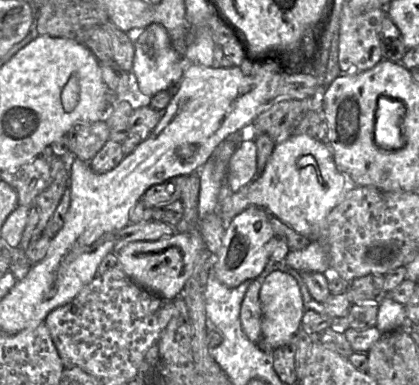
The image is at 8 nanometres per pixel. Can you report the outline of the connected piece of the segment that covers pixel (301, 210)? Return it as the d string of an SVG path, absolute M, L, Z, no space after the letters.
M293 134L286 141L276 144L263 173L239 191L222 200L221 204L218 202L215 212L225 223L229 223L246 208L261 207L289 225L297 233L304 237L313 237L319 232L319 223L343 200L349 188L350 179L338 169L329 144L308 135Z

